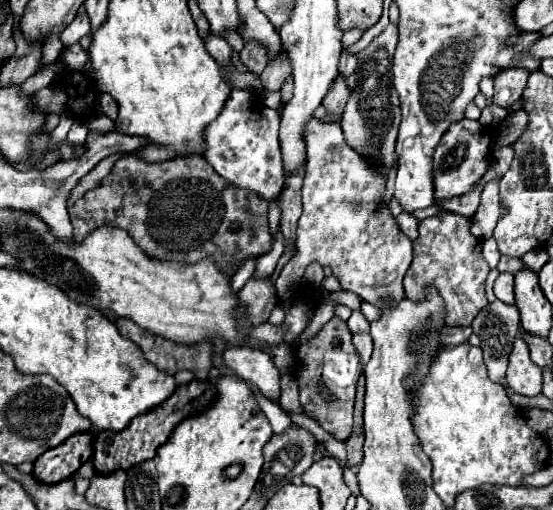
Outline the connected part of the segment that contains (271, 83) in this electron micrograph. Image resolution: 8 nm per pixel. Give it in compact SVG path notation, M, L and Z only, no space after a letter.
M280 51L280 61L276 61L276 65L266 65L264 73L260 75L260 83L266 91L280 91L288 75L290 75L290 61L286 53Z

